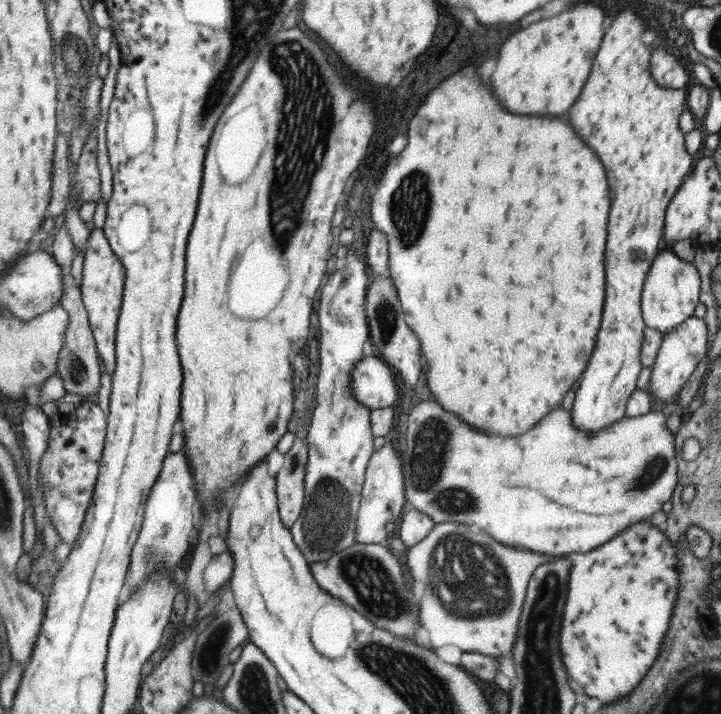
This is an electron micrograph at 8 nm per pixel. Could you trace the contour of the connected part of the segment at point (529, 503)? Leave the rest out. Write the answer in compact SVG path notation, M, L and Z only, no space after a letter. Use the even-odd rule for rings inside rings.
M419 402L417 406L411 408L409 418L407 418L407 428L405 432L405 450L399 456L401 459L401 472L404 482L405 501L413 507L414 510L425 514L433 524L455 522L475 529L481 533L489 535L497 543L505 546L521 548L534 553L548 555L550 558L569 555L571 553L584 553L595 549L599 545L611 540L615 535L626 530L627 527L648 521L652 514L661 509L663 502L671 499L671 493L675 488L677 472L675 463L675 448L673 447L674 435L665 425L666 416L662 411L649 411L637 417L623 416L619 420L612 422L605 428L600 428L595 432L584 432L578 430L577 426L571 424L570 411L565 411L563 407L557 407L557 410L549 412L541 422L537 422L535 428L521 436L513 438L503 438L503 436L485 436L463 424L455 414L441 410L441 407L435 402Z

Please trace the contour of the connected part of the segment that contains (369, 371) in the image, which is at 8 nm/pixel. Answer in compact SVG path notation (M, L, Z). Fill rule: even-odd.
M369 351L348 372L348 390L356 402L369 410L393 407L399 395L399 382L387 363Z

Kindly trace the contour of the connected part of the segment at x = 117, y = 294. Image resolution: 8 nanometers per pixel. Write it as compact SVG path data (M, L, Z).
M93 229L88 236L82 262L81 284L78 288L85 307L95 348L100 358L103 372L111 374L114 369L114 336L116 320L122 300L124 268L110 249L107 239L100 229Z

